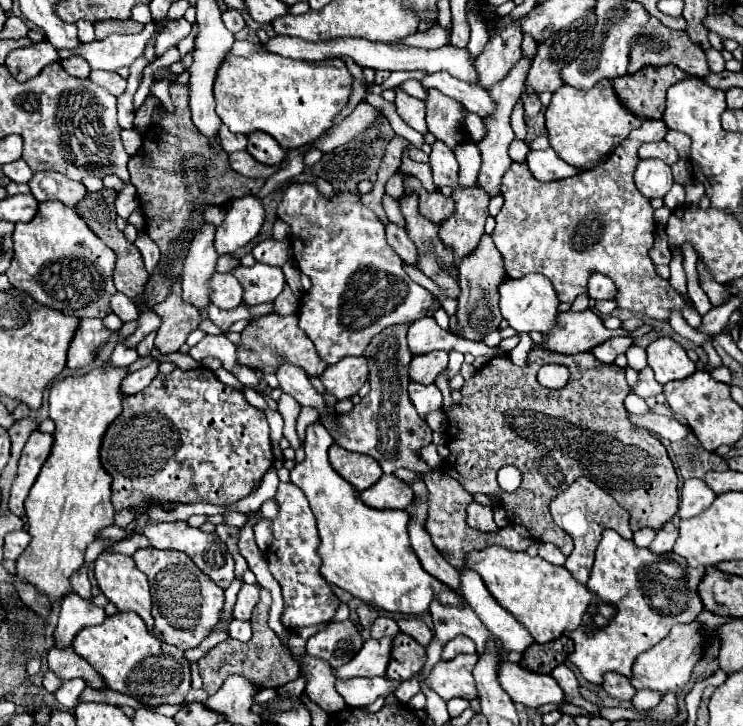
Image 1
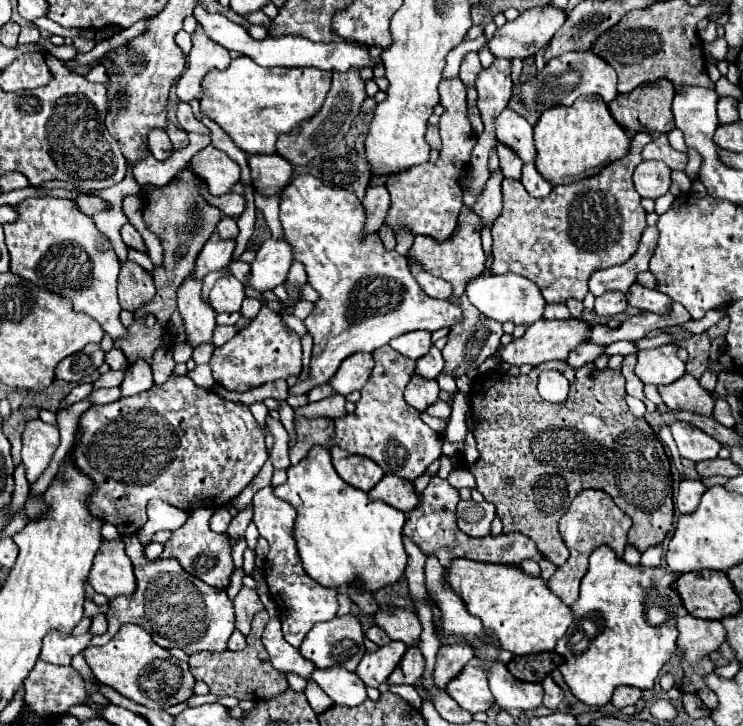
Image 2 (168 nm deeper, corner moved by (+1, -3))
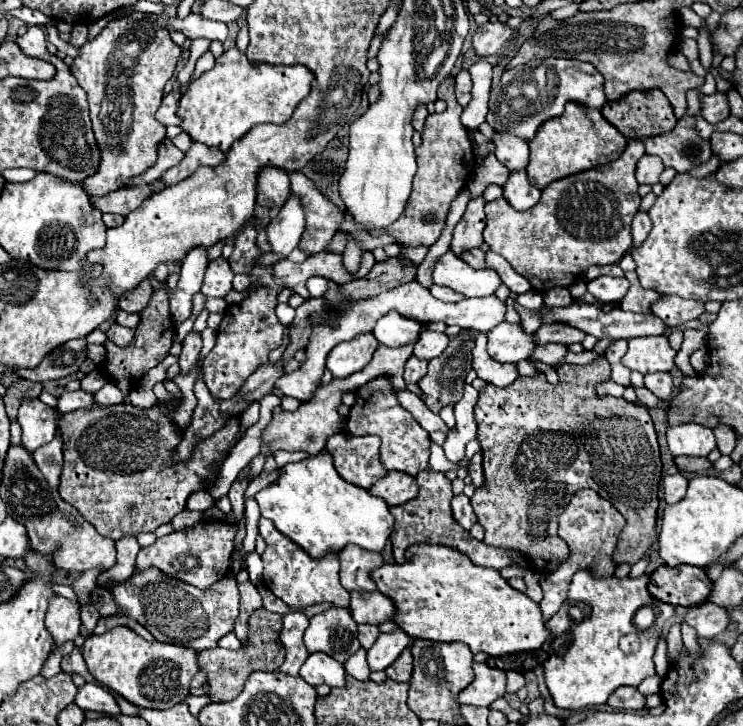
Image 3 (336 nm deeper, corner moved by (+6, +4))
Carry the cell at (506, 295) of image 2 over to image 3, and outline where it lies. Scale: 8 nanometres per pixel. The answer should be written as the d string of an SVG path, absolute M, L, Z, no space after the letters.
M450 250L436 260L432 280L438 286L448 286L466 298L492 296L502 284L496 270L474 270L464 260L454 256Z

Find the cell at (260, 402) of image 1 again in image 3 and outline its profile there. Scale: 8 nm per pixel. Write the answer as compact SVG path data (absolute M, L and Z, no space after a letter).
M278 450L278 452L274 454L274 460L276 460L276 464L278 464L280 468L286 466L288 462L298 462L308 457L310 457L310 455L305 452L282 452L282 450Z

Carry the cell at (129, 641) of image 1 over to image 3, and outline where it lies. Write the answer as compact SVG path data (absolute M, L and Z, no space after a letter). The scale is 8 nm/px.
M118 626L102 636L86 638L82 646L88 672L104 686L140 708L166 710L184 702L190 694L190 680L198 672L198 652L166 642L146 642L134 630Z

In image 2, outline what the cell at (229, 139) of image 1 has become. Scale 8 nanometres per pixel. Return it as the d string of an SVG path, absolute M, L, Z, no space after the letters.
M179 103L179 107L177 107L177 121L189 133L199 133L199 135L207 135L207 137L211 135L211 131L201 121L197 121L193 117L193 111L191 111L189 103Z

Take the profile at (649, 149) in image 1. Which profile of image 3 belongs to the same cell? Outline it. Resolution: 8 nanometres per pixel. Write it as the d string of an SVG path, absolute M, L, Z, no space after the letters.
M696 116L682 118L674 130L646 138L644 144L646 154L662 158L664 166L674 168L676 172L688 172L690 168L708 162L712 156L710 142L696 134Z

